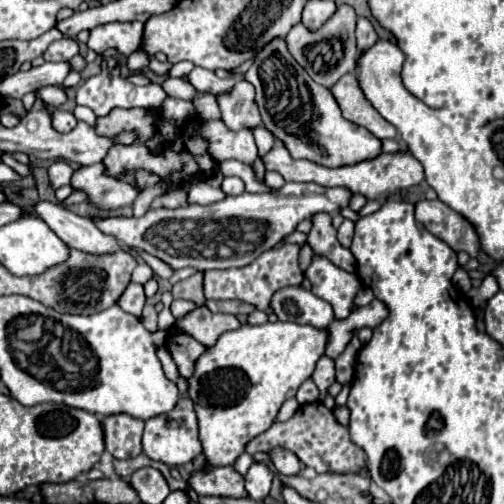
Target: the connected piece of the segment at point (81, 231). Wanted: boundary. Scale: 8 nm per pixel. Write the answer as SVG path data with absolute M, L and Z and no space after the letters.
M40 201L34 207L34 213L44 219L50 229L72 249L90 255L112 255L120 251L116 237L102 233L88 217L80 217L62 205Z

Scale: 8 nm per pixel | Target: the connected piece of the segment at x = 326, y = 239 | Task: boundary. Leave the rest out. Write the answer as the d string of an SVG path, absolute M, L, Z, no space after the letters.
M316 213L312 217L312 229L308 233L308 243L318 255L326 255L340 269L354 273L356 259L350 249L344 249L336 239L336 229L332 227L330 213Z

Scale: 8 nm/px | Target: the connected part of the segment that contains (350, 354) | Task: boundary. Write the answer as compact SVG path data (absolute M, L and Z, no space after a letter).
M352 331L352 339L348 343L348 347L344 349L344 353L336 359L336 381L338 383L350 383L352 381L352 375L354 375L354 361L356 361L356 355L360 351L362 343L358 339L358 331Z

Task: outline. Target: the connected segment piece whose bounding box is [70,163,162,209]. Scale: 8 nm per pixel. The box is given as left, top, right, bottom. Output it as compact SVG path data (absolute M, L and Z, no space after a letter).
M96 163L90 167L82 167L74 171L70 185L74 189L84 189L90 197L92 203L96 203L102 209L116 209L130 205L138 191L158 183L162 177L146 171L146 169L136 169L134 171L134 183L122 181L122 177L114 177L106 173L104 163Z

